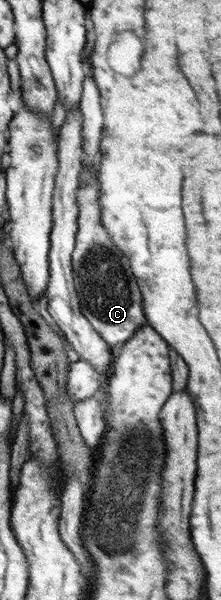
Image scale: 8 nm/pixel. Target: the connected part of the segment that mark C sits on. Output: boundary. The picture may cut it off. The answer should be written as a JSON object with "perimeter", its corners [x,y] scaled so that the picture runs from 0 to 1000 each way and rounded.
{"perimeter":[[[452,262],[403,278],[376,278],[353,295],[348,333],[362,343],[357,380],[330,415],[326,452],[335,478],[380,530],[498,577],[575,570],[611,552],[670,540],[647,498],[584,432],[507,405],[466,377],[452,348]]]}

